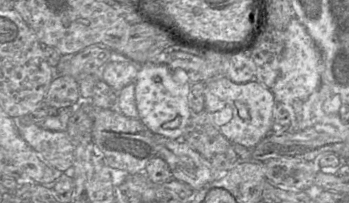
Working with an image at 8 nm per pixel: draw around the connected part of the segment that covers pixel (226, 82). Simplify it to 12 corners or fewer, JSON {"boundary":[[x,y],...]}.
{"boundary":[[255,80],[205,83],[204,111],[230,142],[272,133],[275,98]]}

